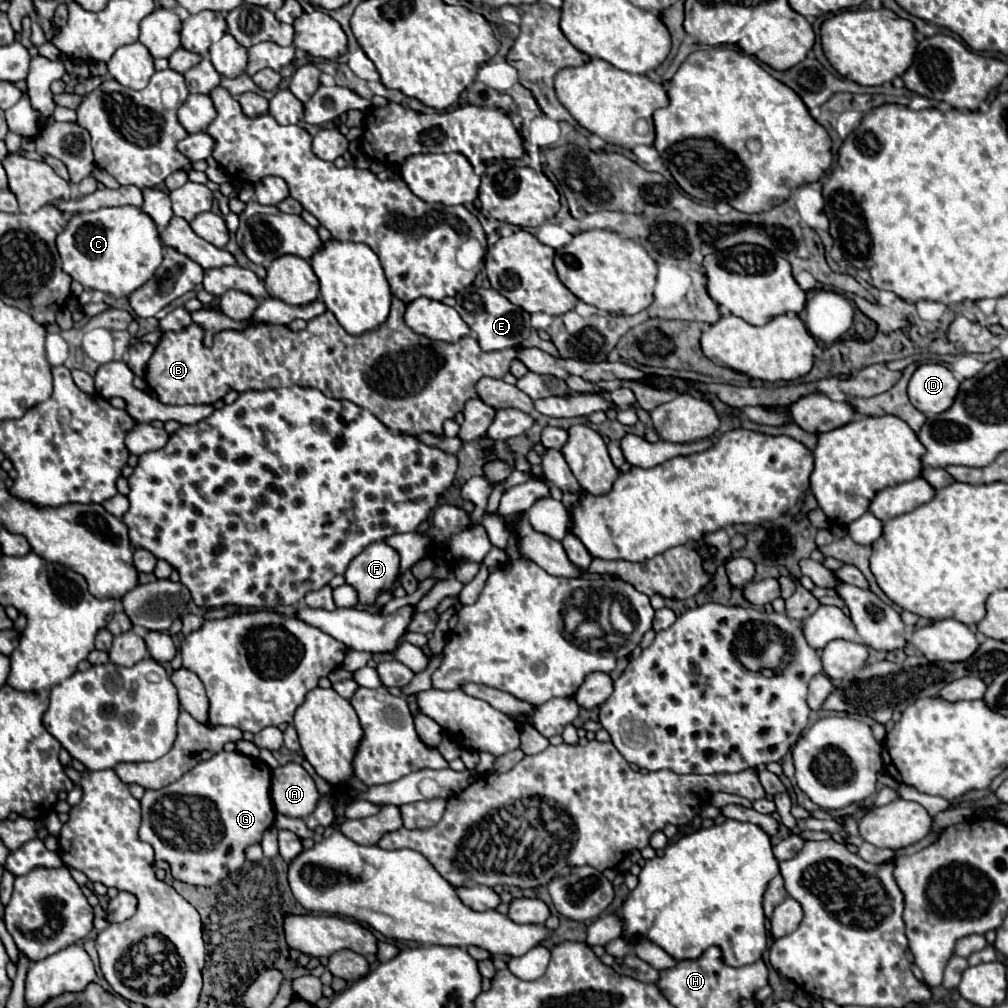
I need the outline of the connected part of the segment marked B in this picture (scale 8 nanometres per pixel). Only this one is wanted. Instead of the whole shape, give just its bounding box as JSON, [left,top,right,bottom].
[145,297,645,437]

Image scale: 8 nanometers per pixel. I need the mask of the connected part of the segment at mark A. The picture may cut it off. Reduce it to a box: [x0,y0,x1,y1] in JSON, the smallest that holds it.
[271,763,319,817]

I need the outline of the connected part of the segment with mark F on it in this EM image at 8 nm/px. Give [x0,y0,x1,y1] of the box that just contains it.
[345,541,399,605]

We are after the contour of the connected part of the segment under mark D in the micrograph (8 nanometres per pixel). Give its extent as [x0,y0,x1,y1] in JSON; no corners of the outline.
[909,363,959,413]

